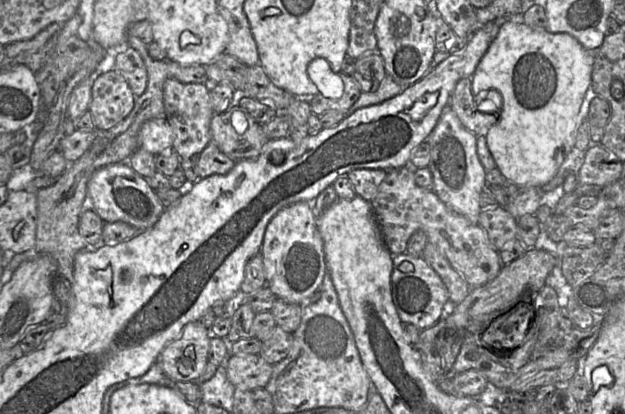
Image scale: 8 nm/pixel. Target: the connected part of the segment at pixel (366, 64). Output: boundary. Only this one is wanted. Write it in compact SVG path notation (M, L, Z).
M373 51L356 60L352 76L362 92L374 92L386 75L382 56L378 51Z

